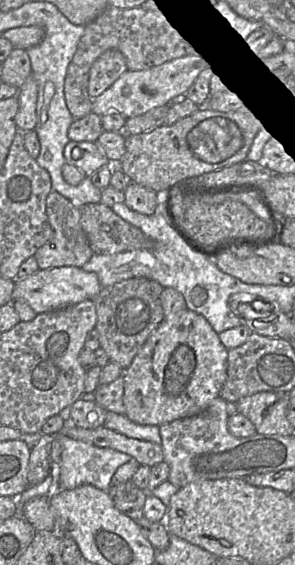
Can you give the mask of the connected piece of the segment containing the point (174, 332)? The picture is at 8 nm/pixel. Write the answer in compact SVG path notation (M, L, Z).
M185 309L165 317L148 337L130 366L124 370L125 416L140 425L161 426L199 414L220 396L220 391L227 379L227 359L228 349L222 344L219 334L204 316Z

